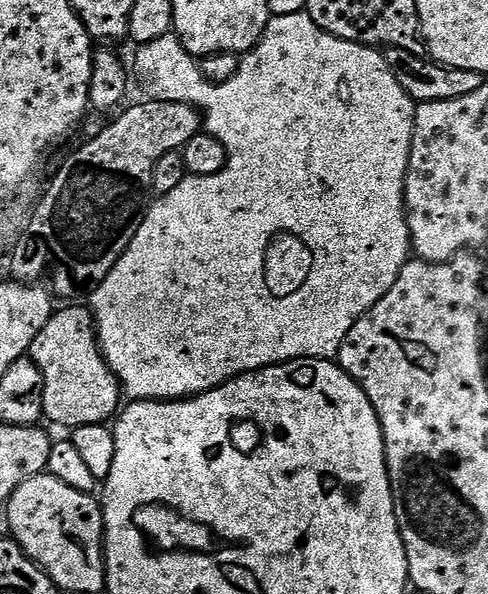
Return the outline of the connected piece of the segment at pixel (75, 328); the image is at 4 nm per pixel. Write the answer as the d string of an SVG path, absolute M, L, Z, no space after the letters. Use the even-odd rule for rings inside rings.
M64 307L50 317L32 343L31 358L42 369L44 378L44 419L71 429L95 423L107 424L121 410L122 388L120 380L108 368L100 340L96 334L96 321L91 310L84 307Z

